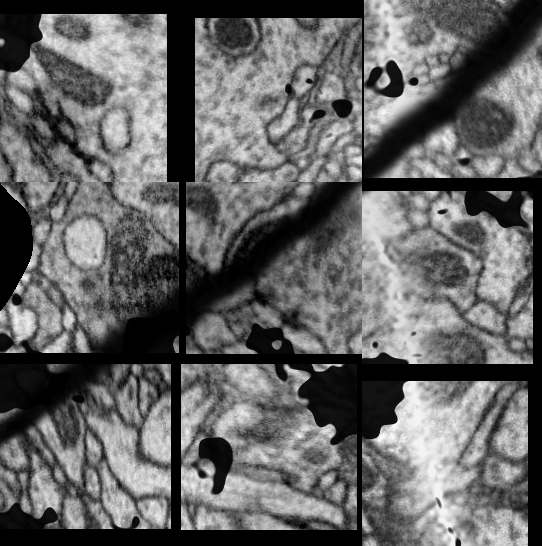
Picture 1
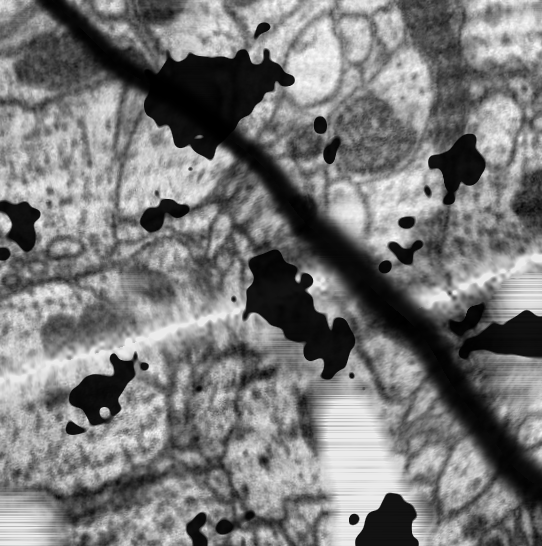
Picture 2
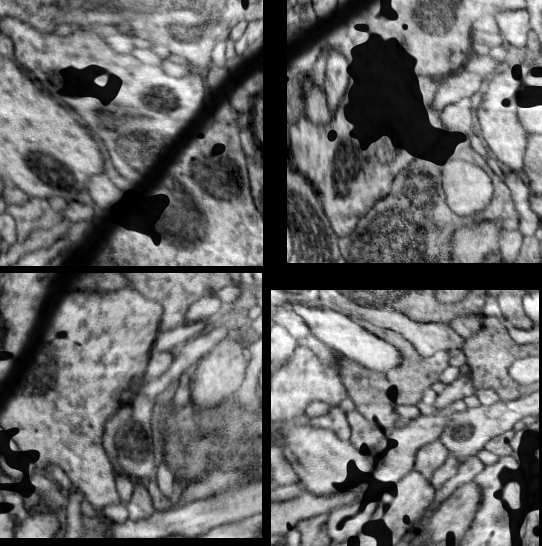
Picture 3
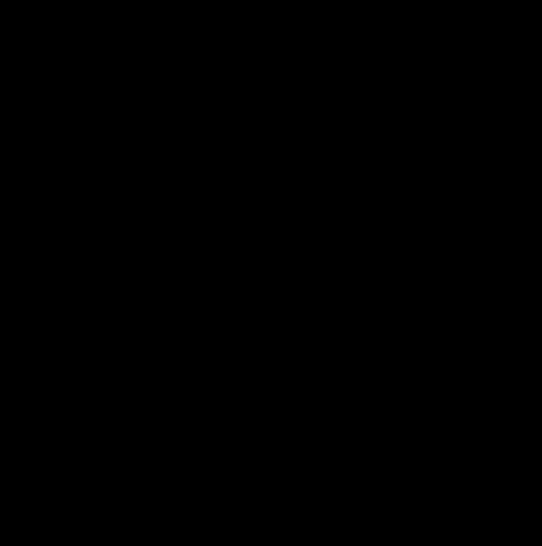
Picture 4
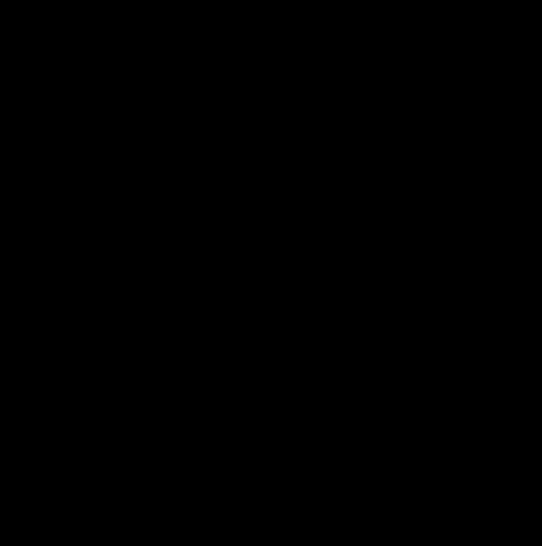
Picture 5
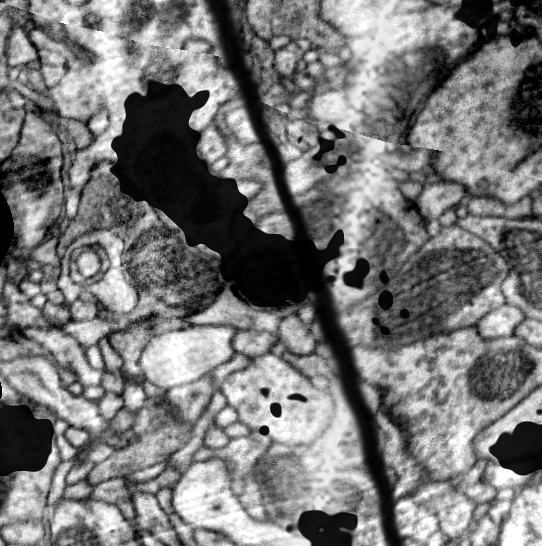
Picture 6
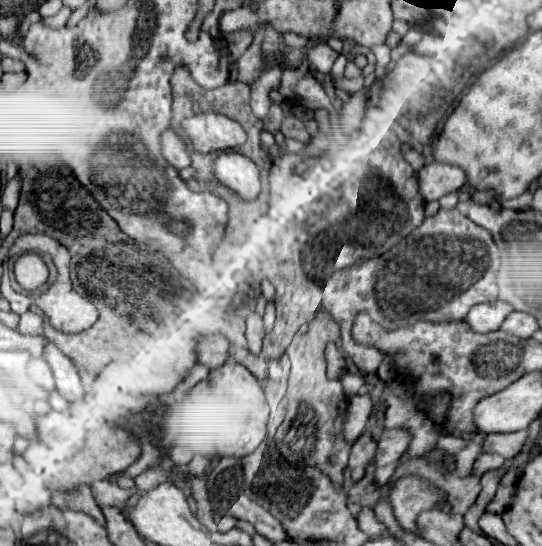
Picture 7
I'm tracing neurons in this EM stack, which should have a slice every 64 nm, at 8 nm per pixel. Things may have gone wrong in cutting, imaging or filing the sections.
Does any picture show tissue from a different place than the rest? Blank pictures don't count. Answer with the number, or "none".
2

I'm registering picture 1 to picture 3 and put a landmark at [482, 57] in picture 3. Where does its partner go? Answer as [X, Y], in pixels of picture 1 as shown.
[23, 113]

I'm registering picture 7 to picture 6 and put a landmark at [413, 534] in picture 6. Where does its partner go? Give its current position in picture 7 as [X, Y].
[422, 499]

